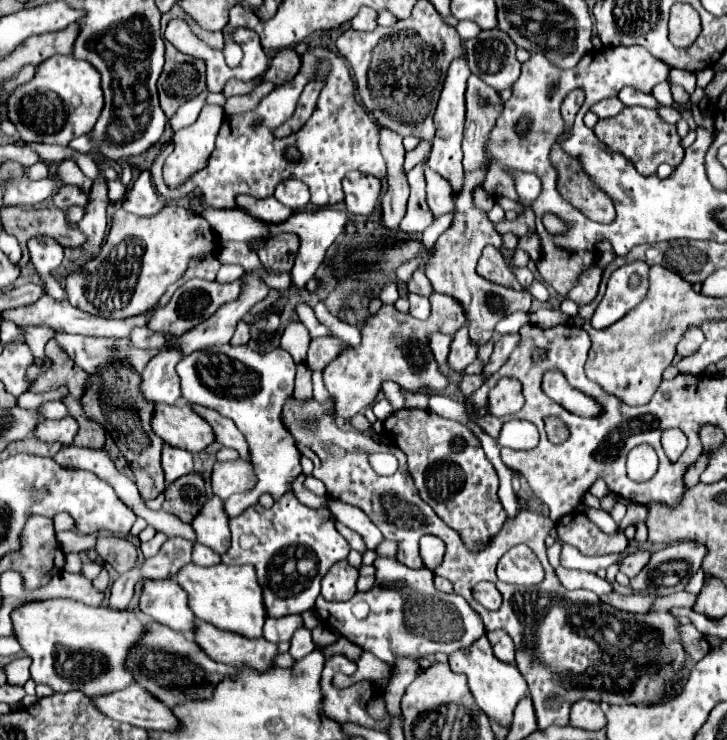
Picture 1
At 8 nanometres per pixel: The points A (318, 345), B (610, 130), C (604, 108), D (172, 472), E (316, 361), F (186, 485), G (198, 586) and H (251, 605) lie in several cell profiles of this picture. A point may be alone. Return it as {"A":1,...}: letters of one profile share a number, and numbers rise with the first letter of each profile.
{"A":1,"B":2,"C":3,"D":4,"E":1,"F":5,"G":6,"H":6}

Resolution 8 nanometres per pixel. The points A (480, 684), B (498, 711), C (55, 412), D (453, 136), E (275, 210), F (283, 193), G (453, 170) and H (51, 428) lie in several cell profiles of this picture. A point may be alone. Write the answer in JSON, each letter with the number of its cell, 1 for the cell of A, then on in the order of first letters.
{"A":1,"B":1,"C":2,"D":3,"E":4,"F":5,"G":3,"H":6}

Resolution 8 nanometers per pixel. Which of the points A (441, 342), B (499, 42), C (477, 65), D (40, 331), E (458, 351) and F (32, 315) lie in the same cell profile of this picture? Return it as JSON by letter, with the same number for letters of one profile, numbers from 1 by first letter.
{"A":1,"B":2,"C":2,"D":3,"E":4,"F":5}

